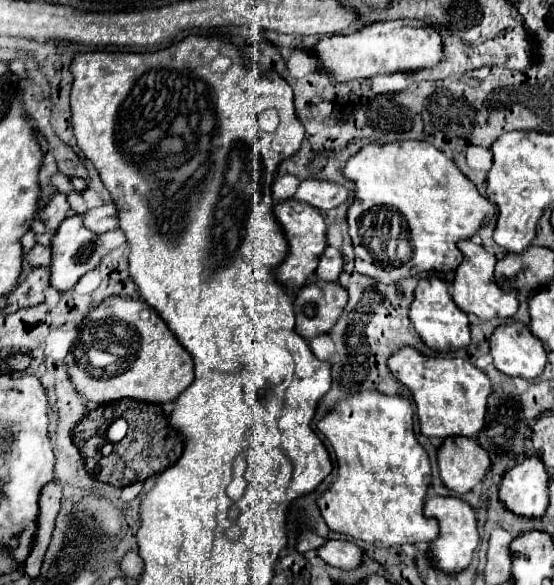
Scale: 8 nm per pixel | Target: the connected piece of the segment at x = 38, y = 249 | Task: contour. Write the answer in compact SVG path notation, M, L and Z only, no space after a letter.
M35 244L27 254L25 260L31 266L49 266L51 264L51 248L43 246L43 244Z

